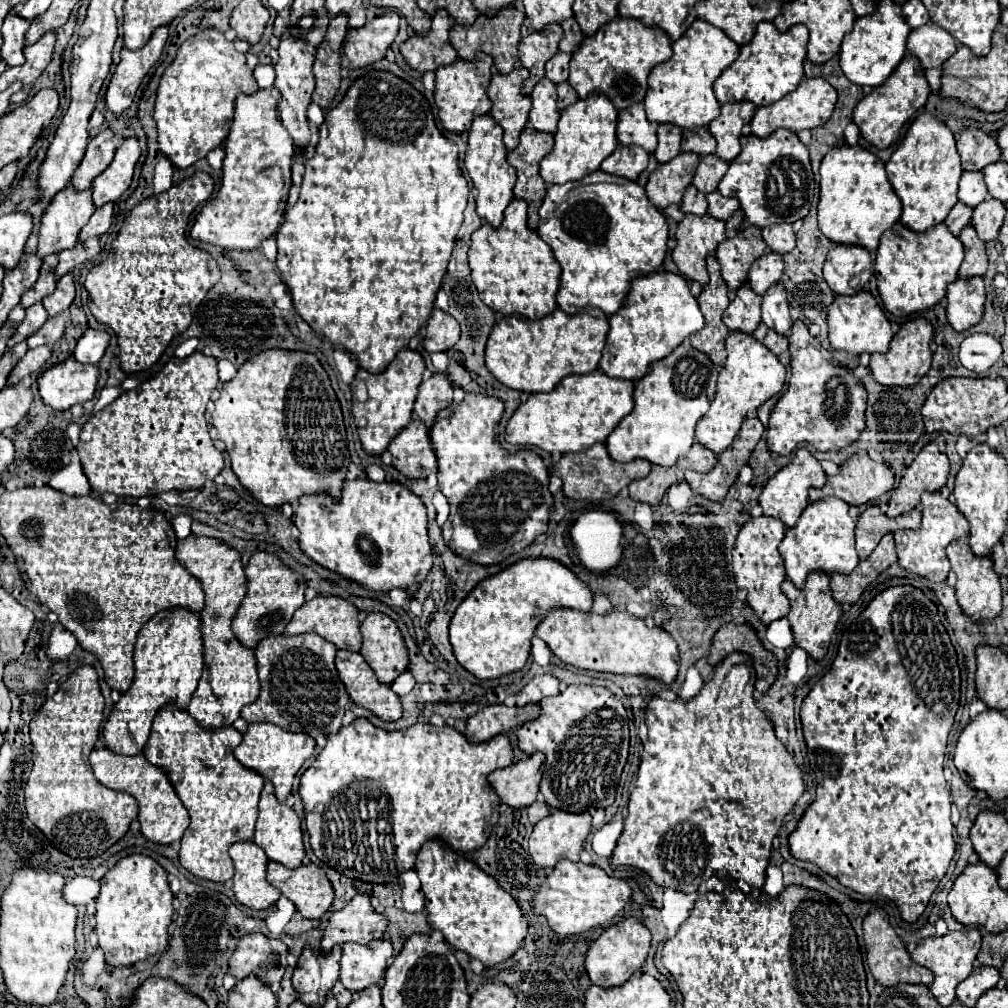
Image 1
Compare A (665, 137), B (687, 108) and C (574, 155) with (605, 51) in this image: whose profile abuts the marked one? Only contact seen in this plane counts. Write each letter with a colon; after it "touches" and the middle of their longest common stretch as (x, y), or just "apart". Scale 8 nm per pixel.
A: apart
B: touches (654, 66)
C: touches (601, 94)

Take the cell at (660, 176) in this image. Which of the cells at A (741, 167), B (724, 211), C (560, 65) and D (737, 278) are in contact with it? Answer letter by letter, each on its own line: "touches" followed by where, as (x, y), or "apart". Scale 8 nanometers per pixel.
A: apart
B: apart
C: apart
D: apart

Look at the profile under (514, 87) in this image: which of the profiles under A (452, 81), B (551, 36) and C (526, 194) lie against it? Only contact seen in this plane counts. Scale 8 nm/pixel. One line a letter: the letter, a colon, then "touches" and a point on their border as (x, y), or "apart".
A: touches (486, 92)
B: touches (524, 80)
C: touches (518, 140)

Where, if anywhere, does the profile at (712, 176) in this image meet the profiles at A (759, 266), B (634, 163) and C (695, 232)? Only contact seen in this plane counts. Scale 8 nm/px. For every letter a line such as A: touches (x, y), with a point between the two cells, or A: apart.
A: apart
B: apart
C: apart

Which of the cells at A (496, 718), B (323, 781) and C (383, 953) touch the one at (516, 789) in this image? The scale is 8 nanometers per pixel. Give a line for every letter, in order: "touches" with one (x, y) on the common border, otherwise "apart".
A: apart
B: touches (490, 782)
C: apart

